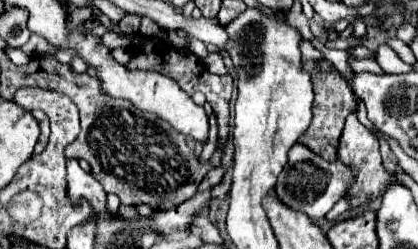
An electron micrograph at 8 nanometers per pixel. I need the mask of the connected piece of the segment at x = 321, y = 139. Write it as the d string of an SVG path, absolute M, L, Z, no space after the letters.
M321 61L319 63L321 73L315 73L311 77L313 83L313 93L315 93L315 101L313 101L313 121L309 125L309 129L305 131L305 135L301 135L301 143L305 143L307 147L311 147L311 151L317 151L317 155L321 155L327 161L337 161L337 147L339 147L339 139L341 139L341 131L345 125L345 117L347 111L351 107L347 107L347 83L339 77L337 71L333 71L333 65L329 61Z

